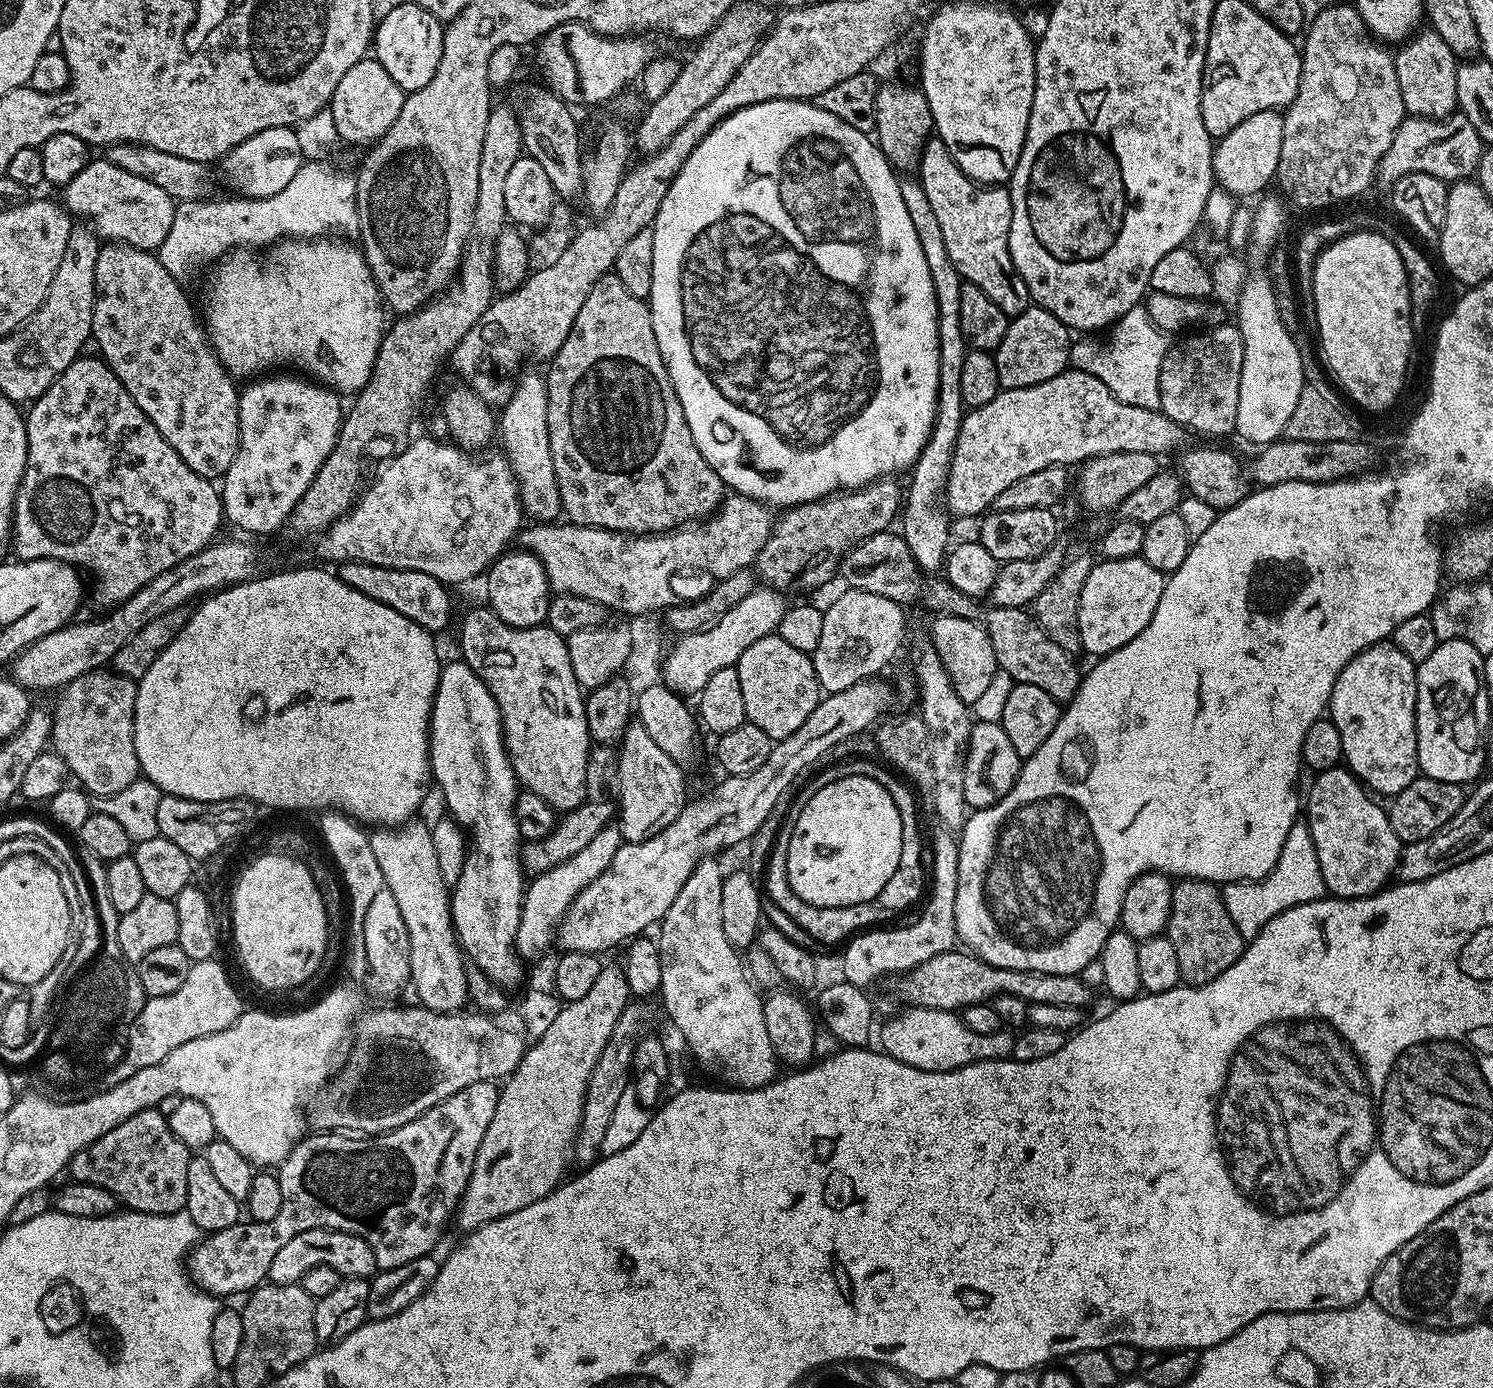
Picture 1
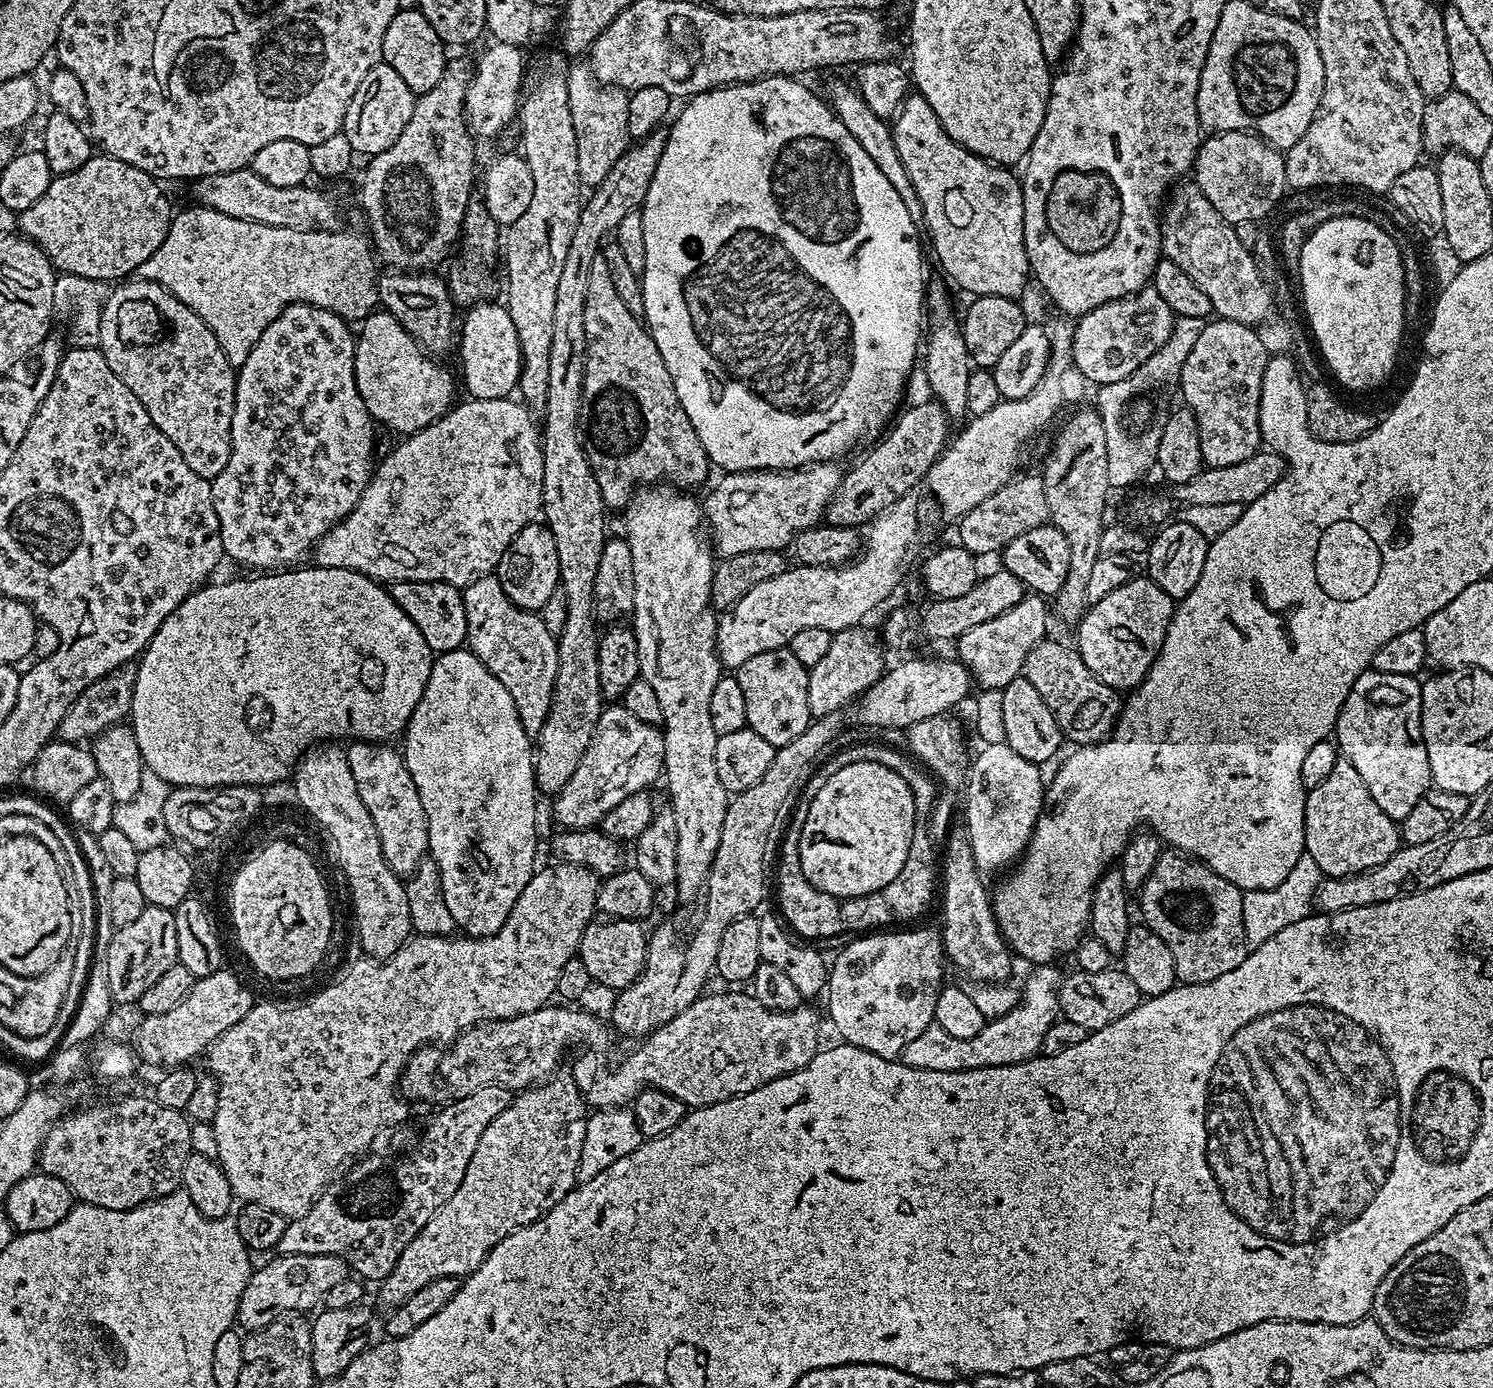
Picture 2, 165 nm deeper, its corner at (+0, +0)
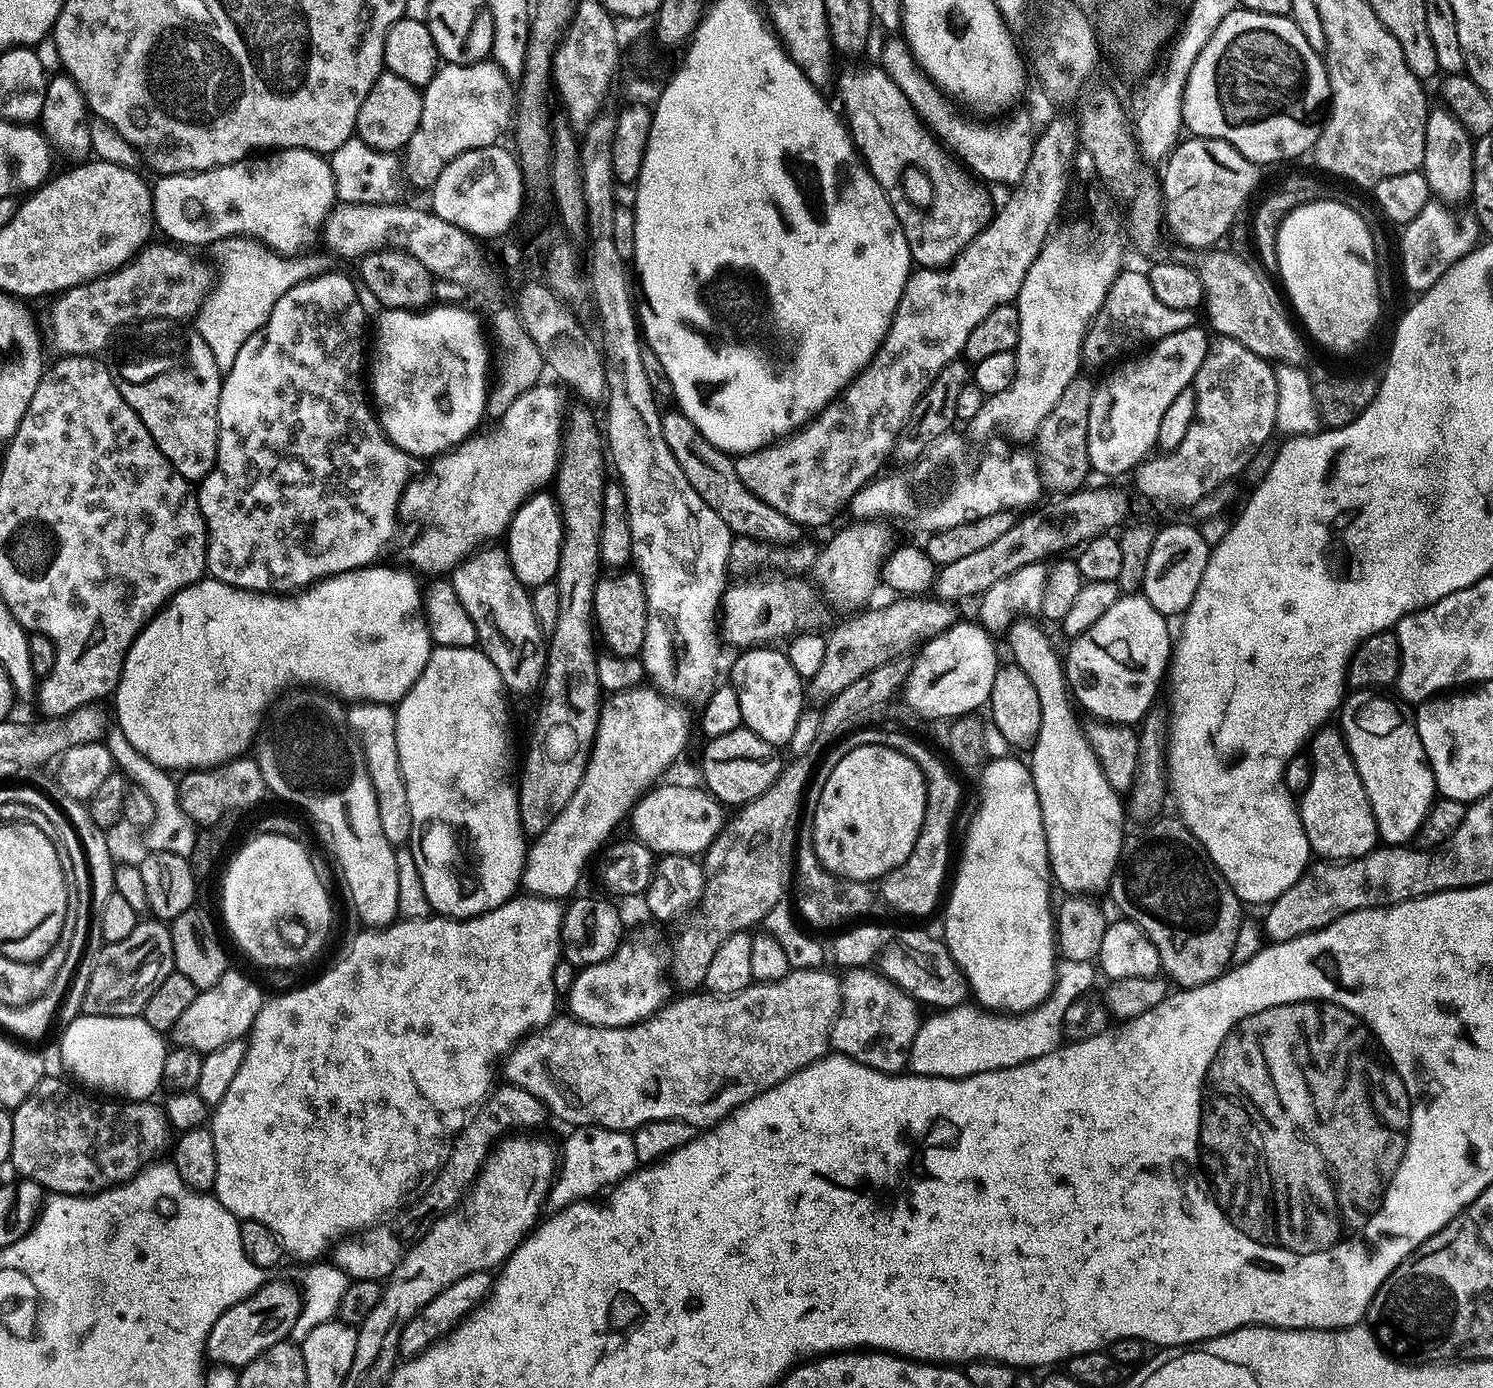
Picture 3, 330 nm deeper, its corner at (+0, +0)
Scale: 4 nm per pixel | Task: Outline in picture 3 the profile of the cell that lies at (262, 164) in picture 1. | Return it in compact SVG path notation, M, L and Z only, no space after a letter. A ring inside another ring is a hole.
M282 148L279 150L269 151L267 154L256 154L251 158L245 158L227 164L221 168L211 168L209 172L194 172L191 174L164 174L159 177L160 180L154 184L152 188L152 214L154 217L154 224L157 229L160 228L165 232L169 241L175 242L180 246L188 246L184 244L205 244L210 246L214 244L218 238L217 233L204 232L204 212L208 215L208 220L212 224L233 224L235 231L240 234L251 234L253 237L262 238L263 243L277 249L277 250L300 250L303 244L317 243L318 236L312 232L300 232L300 227L303 226L304 220L316 220L316 222L323 221L324 217L332 211L334 205L337 203L336 187L334 186L334 178L332 177L332 165L319 152L311 152L305 148Z

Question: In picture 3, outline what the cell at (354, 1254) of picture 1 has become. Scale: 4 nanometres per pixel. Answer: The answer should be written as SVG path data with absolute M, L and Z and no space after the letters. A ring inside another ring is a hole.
M272 1278L262 1284L255 1294L230 1306L210 1330L207 1359L216 1364L243 1366L258 1358L258 1354L270 1346L287 1341L301 1312L302 1292L299 1287L296 1288L284 1280Z

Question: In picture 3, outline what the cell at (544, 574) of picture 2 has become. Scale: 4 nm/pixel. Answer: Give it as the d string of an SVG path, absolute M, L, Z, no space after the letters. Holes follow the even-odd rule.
M541 490L529 496L527 502L516 511L512 524L506 533L508 561L525 588L535 590L544 584L552 584L556 579L560 547L564 541L564 521L560 519L559 507L547 491Z

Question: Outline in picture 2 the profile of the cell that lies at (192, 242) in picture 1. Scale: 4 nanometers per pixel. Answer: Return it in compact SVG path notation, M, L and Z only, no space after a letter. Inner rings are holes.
M195 207L173 215L166 238L162 238L162 246L158 246L158 250L142 262L138 276L142 280L158 282L190 306L190 310L194 310L194 314L210 326L214 338L218 338L222 354L226 354L234 366L244 364L246 358L250 358L250 350L254 342L262 338L262 330L266 330L266 326L270 326L270 322L274 322L286 306L313 304L337 312L349 322L365 320L377 307L378 264L369 245L365 241L364 245L358 237L337 230L303 232L300 229L266 226L242 218L230 218L213 208Z

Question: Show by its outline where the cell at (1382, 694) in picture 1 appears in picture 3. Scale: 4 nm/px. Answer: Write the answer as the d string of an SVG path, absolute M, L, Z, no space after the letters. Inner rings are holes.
M1353 691L1339 709L1338 727L1354 758L1358 778L1362 778L1379 839L1388 846L1404 846L1415 837L1437 799L1436 779L1416 733L1413 713L1403 712L1390 697L1380 695L1384 694L1364 700L1363 691Z

